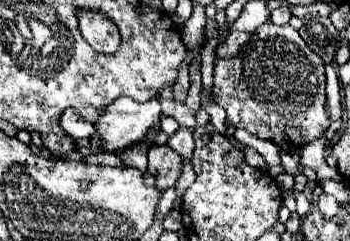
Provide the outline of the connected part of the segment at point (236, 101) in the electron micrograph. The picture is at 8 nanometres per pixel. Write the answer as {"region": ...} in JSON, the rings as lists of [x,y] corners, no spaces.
{"region":[[[270,20],[258,28],[248,44],[240,50],[232,60],[216,60],[214,64],[214,88],[212,98],[218,106],[226,110],[226,126],[242,128],[256,138],[274,142],[280,150],[296,154],[306,144],[320,138],[330,126],[330,118],[326,114],[326,76],[322,58],[308,48],[296,28],[290,24],[276,26]]]}

